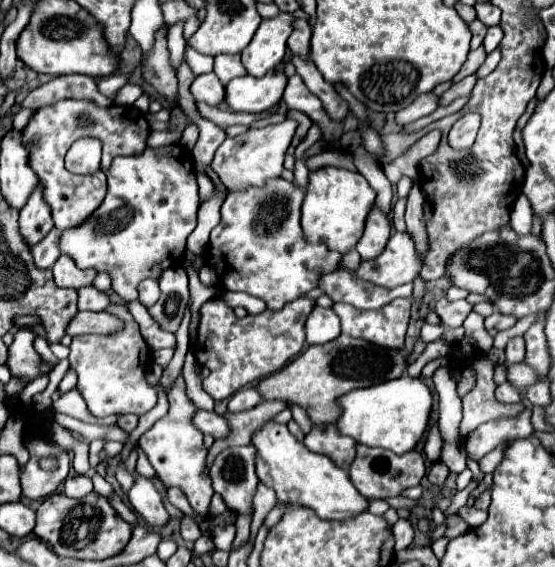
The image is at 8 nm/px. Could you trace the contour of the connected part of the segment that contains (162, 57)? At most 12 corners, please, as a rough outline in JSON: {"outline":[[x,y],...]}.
{"outline":[[165,25],[143,67],[153,89],[175,105],[177,75],[169,67]]}

